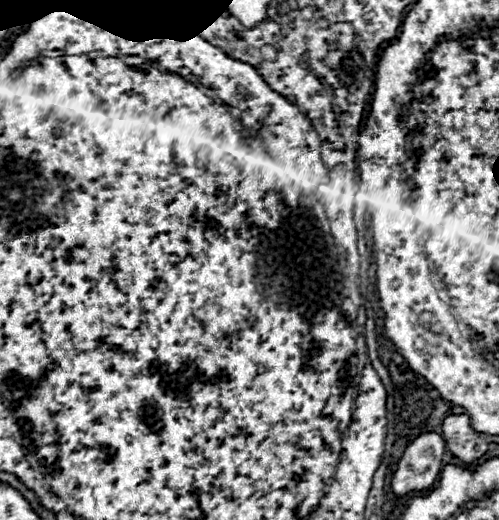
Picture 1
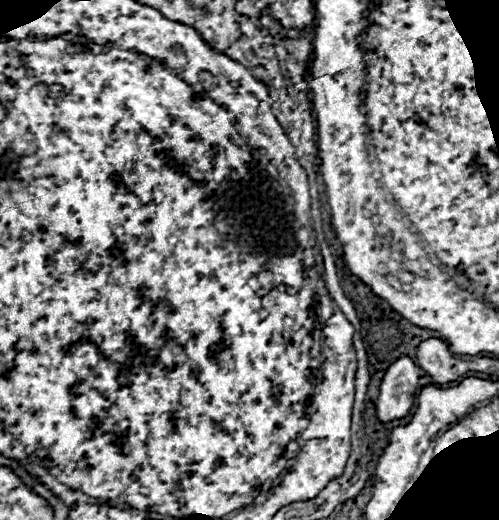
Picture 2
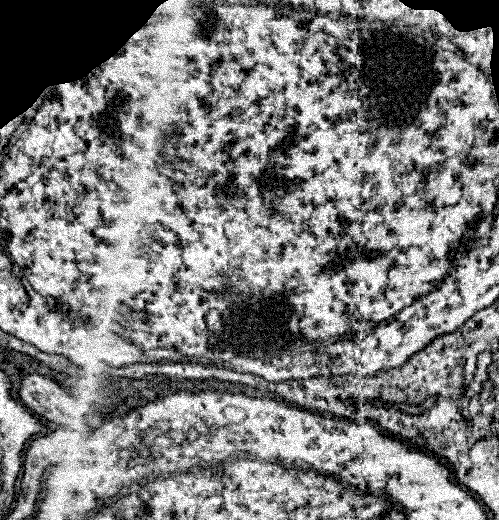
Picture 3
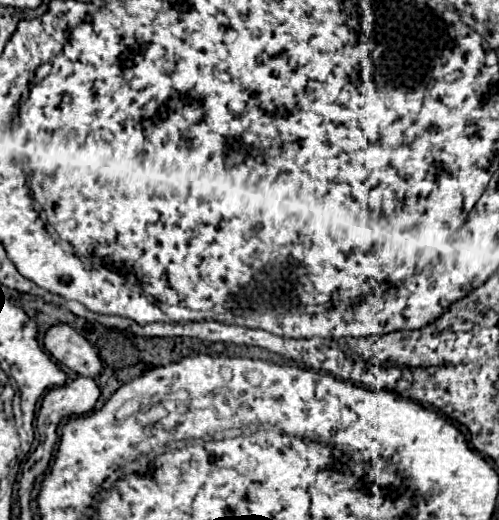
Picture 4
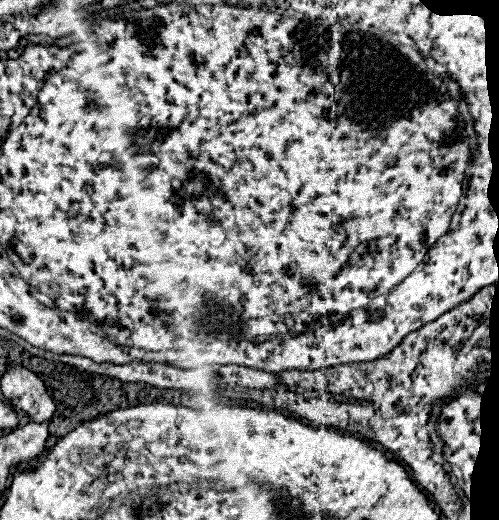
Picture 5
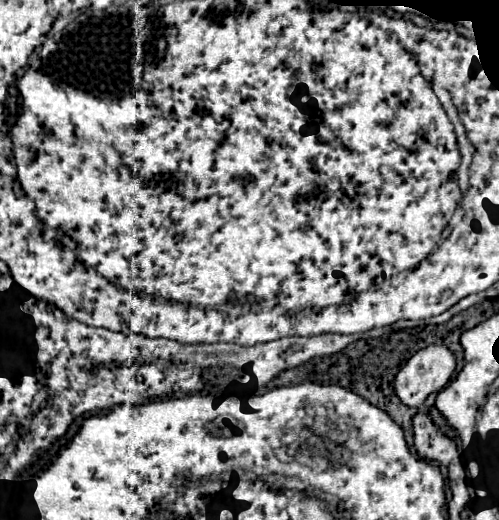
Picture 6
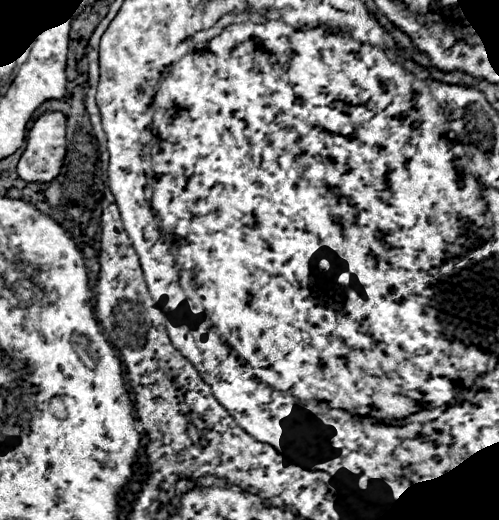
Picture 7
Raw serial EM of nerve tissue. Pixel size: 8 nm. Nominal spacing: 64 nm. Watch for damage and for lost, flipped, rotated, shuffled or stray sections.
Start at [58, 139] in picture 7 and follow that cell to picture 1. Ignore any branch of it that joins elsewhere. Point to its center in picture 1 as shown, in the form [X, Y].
[421, 463]

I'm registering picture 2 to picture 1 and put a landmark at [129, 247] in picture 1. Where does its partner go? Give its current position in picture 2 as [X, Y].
[81, 219]

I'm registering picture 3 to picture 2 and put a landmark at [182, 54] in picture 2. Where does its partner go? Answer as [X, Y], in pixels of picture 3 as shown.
[434, 313]

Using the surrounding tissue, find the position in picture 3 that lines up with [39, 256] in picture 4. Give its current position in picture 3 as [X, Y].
[19, 310]

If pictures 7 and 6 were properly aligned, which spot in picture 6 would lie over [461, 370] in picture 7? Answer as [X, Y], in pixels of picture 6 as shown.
[40, 98]

